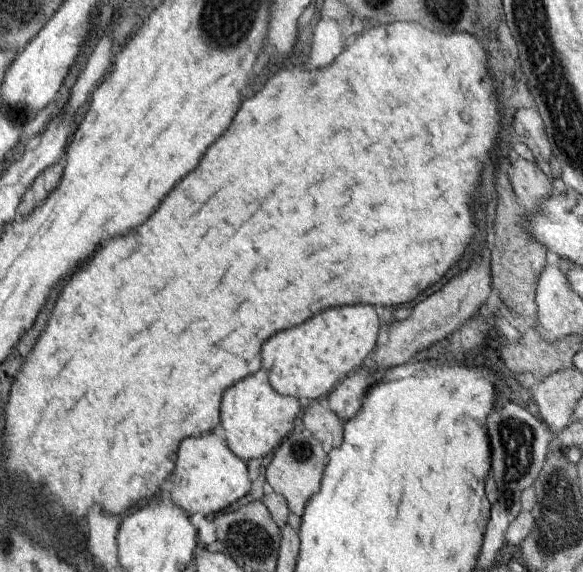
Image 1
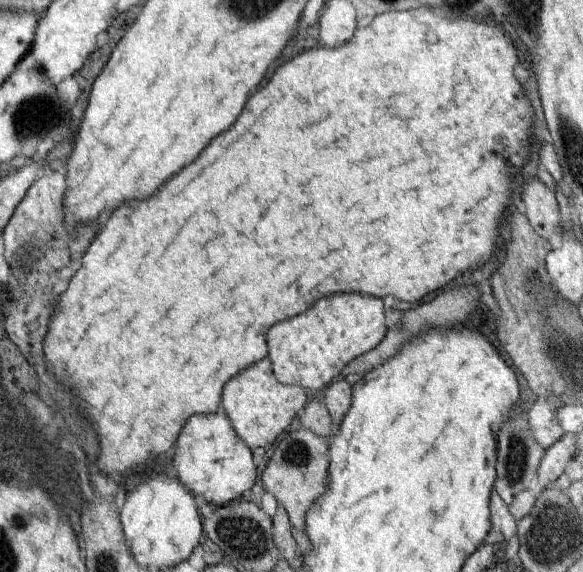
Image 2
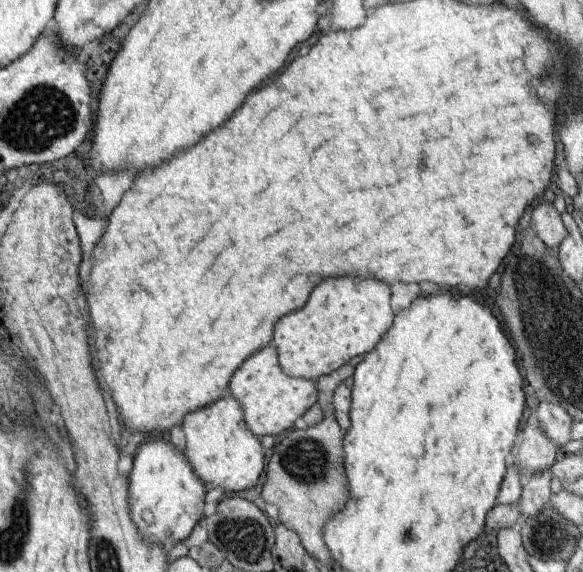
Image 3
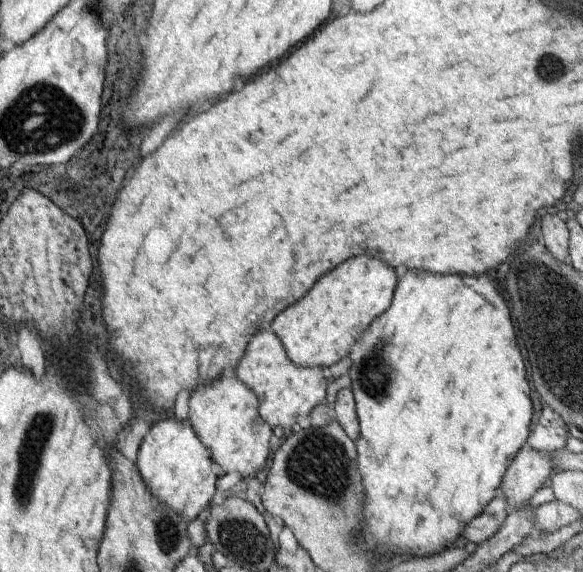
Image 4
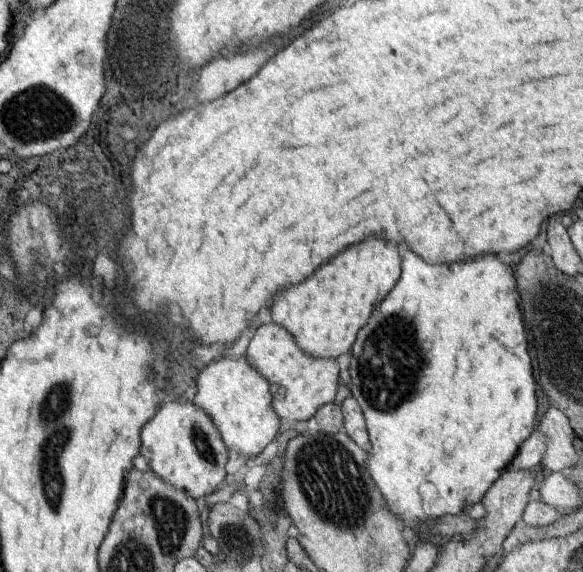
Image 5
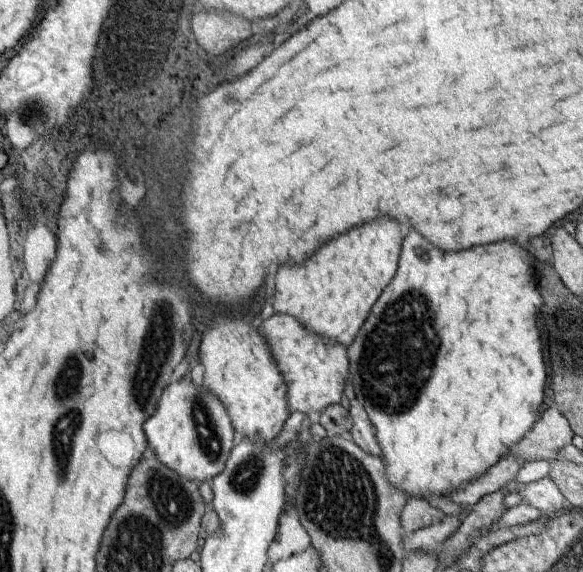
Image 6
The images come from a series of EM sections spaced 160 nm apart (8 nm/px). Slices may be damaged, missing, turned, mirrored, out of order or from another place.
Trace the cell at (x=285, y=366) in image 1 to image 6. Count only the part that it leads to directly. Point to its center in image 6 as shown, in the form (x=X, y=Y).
(x=332, y=294)

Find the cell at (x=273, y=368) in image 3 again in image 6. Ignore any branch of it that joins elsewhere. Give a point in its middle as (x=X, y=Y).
(x=315, y=370)

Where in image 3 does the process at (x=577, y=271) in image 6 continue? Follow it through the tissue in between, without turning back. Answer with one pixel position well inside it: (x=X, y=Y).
(x=547, y=222)

